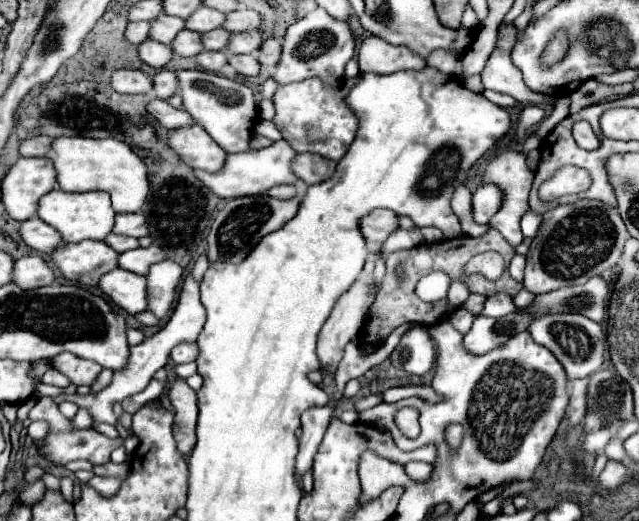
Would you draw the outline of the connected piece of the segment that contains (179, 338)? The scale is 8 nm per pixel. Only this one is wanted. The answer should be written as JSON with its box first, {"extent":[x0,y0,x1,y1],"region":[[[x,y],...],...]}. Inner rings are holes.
{"extent":[68,275,206,425],"region":[[[188,275],[184,279],[177,302],[179,303],[175,306],[170,320],[159,332],[144,339],[142,343],[130,347],[130,363],[128,363],[128,367],[124,371],[114,373],[114,379],[112,379],[112,383],[106,389],[102,389],[96,395],[94,393],[68,395],[68,399],[78,403],[78,407],[86,407],[92,413],[94,421],[116,425],[116,415],[112,411],[112,403],[114,401],[122,401],[122,399],[126,399],[126,397],[130,397],[134,393],[140,393],[150,383],[154,373],[166,365],[172,348],[176,347],[178,343],[182,343],[182,341],[196,341],[202,331],[202,327],[204,327],[204,317],[206,315],[202,315],[202,311],[206,311],[206,309],[200,303],[200,283],[192,275]]]}

